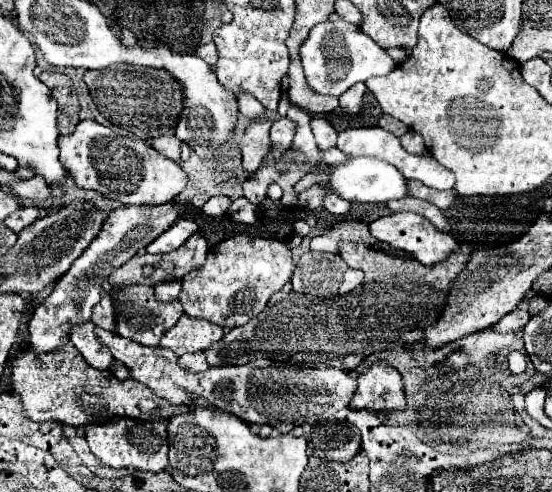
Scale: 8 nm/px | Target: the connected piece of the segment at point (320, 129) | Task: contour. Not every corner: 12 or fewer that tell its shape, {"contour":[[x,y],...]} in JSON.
{"contour":[[325,117],[311,121],[319,149],[335,147],[337,131]]}

